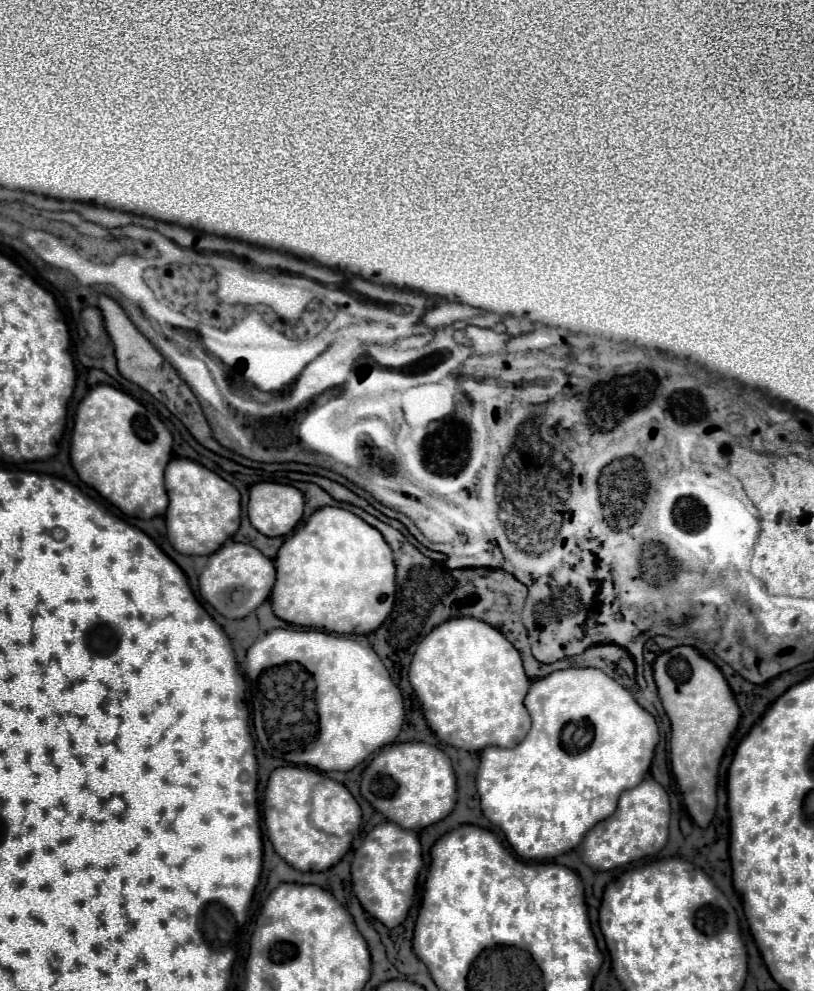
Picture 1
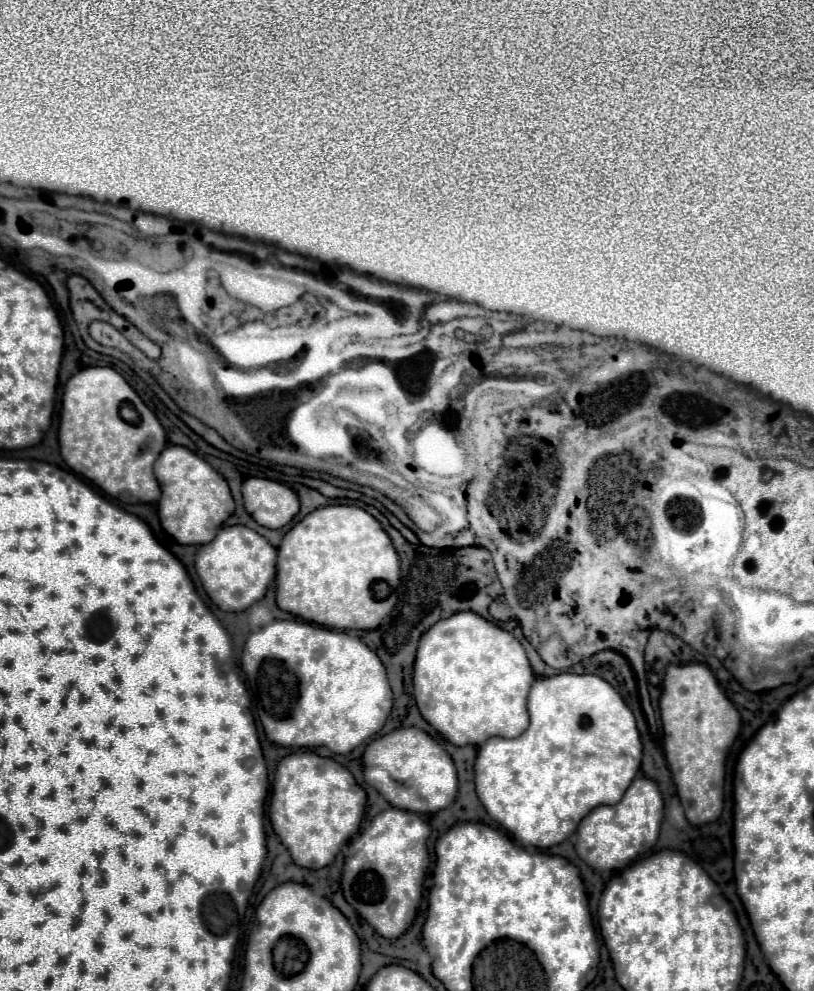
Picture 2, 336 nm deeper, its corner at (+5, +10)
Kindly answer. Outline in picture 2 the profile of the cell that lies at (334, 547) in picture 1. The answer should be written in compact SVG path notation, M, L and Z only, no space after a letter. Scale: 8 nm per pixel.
M323 506L309 512L281 540L277 606L337 630L373 630L395 608L399 578L399 556L369 512L357 506Z

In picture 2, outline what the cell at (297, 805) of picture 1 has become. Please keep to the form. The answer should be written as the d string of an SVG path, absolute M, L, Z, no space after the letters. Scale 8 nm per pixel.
M297 752L297 754L285 756L277 766L273 790L275 792L269 804L269 818L271 818L273 830L277 832L281 842L289 848L289 854L297 866L313 868L313 870L329 866L341 847L359 831L367 794L355 782L353 774L347 768L343 768L339 762L335 762L333 758L321 758L313 752Z

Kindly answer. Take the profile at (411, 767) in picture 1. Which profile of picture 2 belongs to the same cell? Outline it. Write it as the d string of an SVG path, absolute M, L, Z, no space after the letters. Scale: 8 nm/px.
M399 728L373 740L363 754L363 776L391 806L419 814L447 808L457 794L457 770L451 756L419 728Z

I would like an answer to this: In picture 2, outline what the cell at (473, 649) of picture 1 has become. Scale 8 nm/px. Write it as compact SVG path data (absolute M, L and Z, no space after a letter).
M475 612L439 620L419 642L413 694L421 716L451 744L479 746L491 736L517 738L529 726L527 694L535 680L521 642Z

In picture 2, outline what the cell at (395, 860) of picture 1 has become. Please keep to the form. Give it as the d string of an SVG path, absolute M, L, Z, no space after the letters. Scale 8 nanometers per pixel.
M389 808L377 814L371 824L349 842L349 854L341 878L345 900L383 938L399 938L415 918L423 890L423 876L429 866L429 836L431 826L423 816Z

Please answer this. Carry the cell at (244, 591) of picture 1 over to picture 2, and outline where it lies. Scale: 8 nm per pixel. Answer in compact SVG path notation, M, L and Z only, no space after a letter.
M223 526L209 544L201 546L195 570L213 604L223 612L241 612L265 596L277 572L277 550L247 526Z

